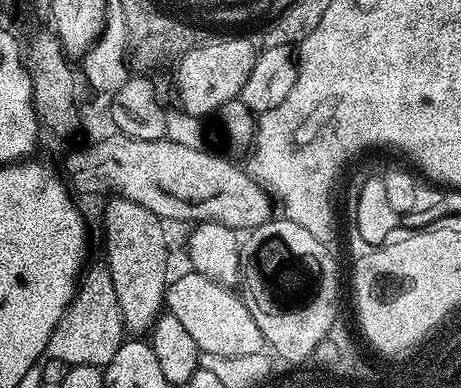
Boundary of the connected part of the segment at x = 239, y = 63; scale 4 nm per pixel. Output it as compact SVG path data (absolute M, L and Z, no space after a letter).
M216 39L213 43L204 41L190 48L174 63L179 106L191 115L215 116L221 107L239 96L246 77L250 77L250 69L254 69L257 54L258 47L248 39Z

